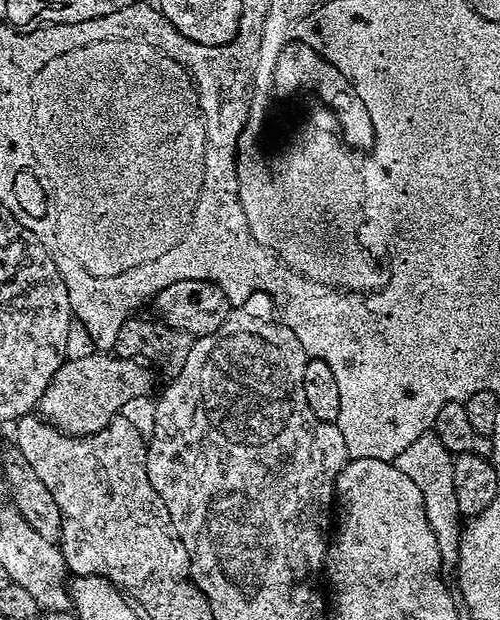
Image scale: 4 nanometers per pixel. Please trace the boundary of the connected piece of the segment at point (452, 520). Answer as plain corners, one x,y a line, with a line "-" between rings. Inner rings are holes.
426,435
415,439
415,443
408,445
395,458
395,463
399,467
399,471
403,471
403,475
407,475
411,479
411,483
415,483
415,487
419,487
419,491
423,495
423,507
427,515
427,523
431,523
431,531
435,531
435,543
439,543
439,555
441,556
441,573
445,575
452,574
457,568
459,543
461,542
461,530
463,528
463,518
459,511
459,503
455,503
453,458
454,454
449,452
447,446
436,435

